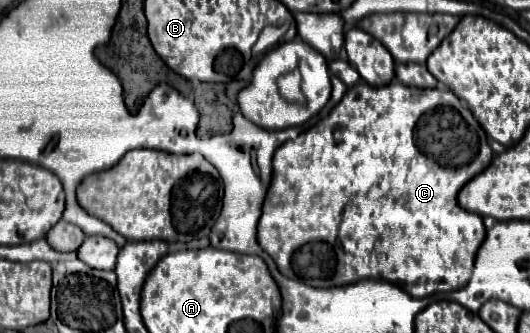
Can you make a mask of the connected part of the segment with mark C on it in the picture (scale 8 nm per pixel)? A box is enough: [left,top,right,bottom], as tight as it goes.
[257,81,493,297]

